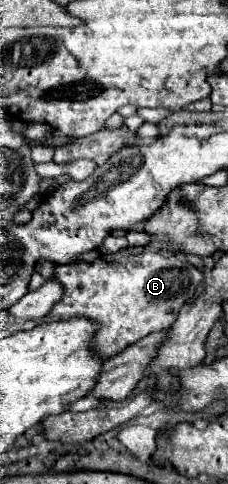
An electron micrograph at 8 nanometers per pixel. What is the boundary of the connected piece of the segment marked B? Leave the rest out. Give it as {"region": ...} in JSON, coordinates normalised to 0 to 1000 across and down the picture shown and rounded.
{"region":[[[667,500],[649,508],[561,508],[518,525],[430,529],[386,545],[351,537],[325,545],[246,550],[219,579],[272,591],[281,612],[228,632],[193,661],[149,661],[149,669],[333,653],[412,661],[439,669],[439,678],[421,682],[404,711],[447,740],[482,740],[518,731],[535,715],[570,715],[570,707],[596,707],[605,698],[737,678],[781,653],[798,628],[851,612],[886,566],[789,525],[746,533],[702,529],[693,508],[711,508],[711,500]]]}

